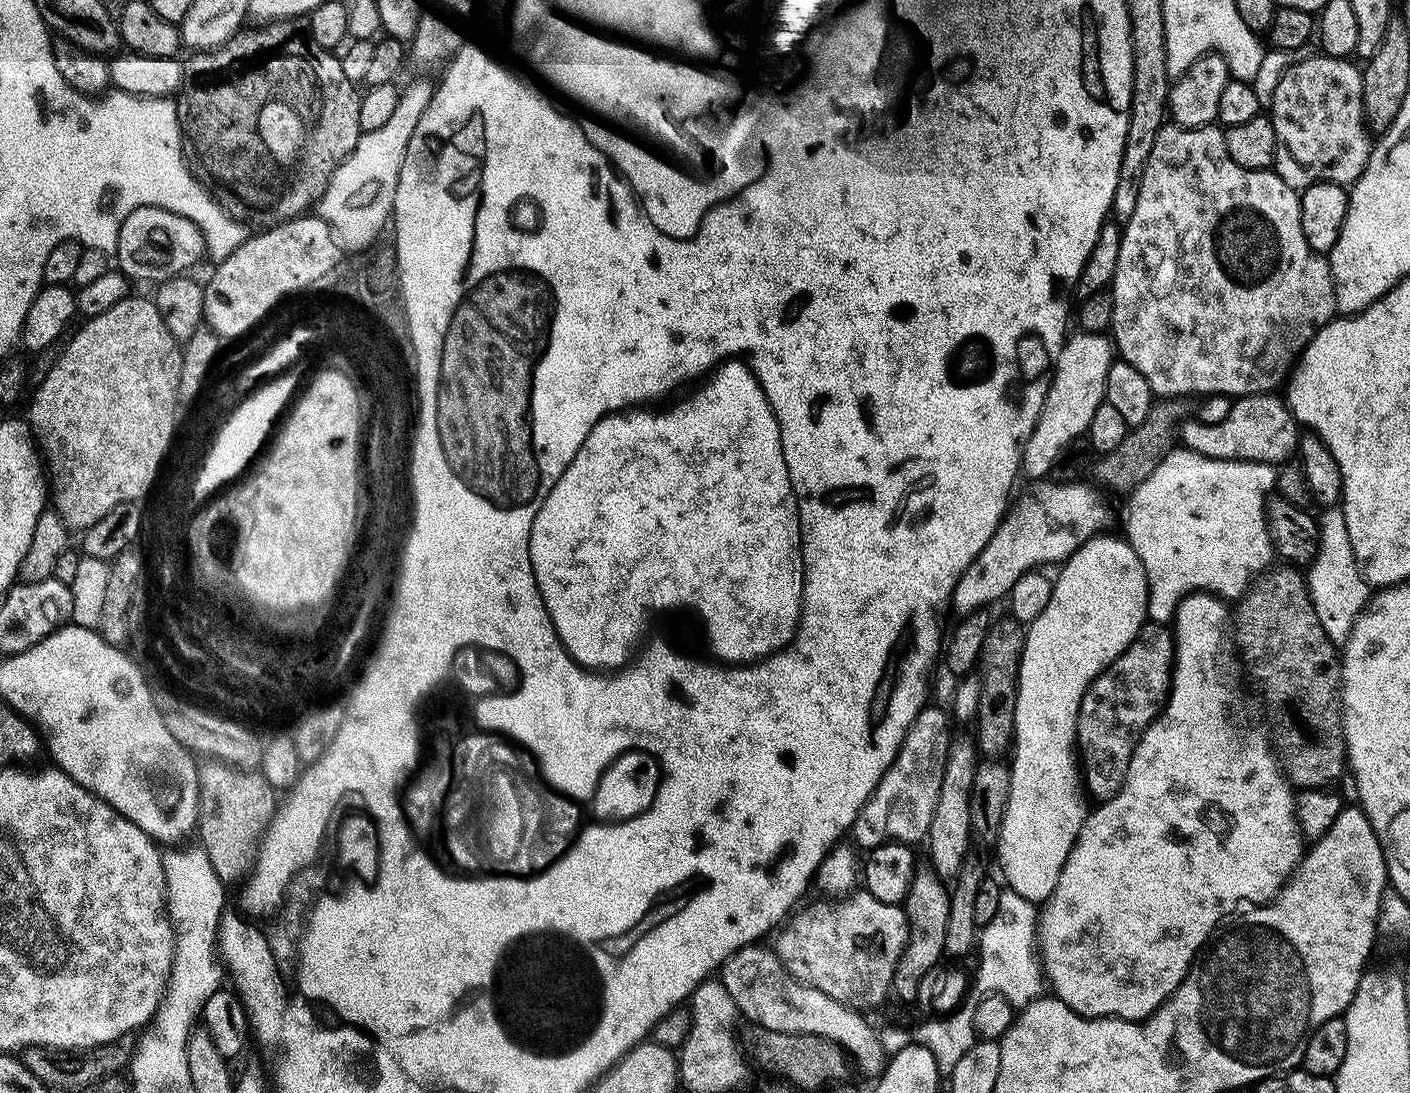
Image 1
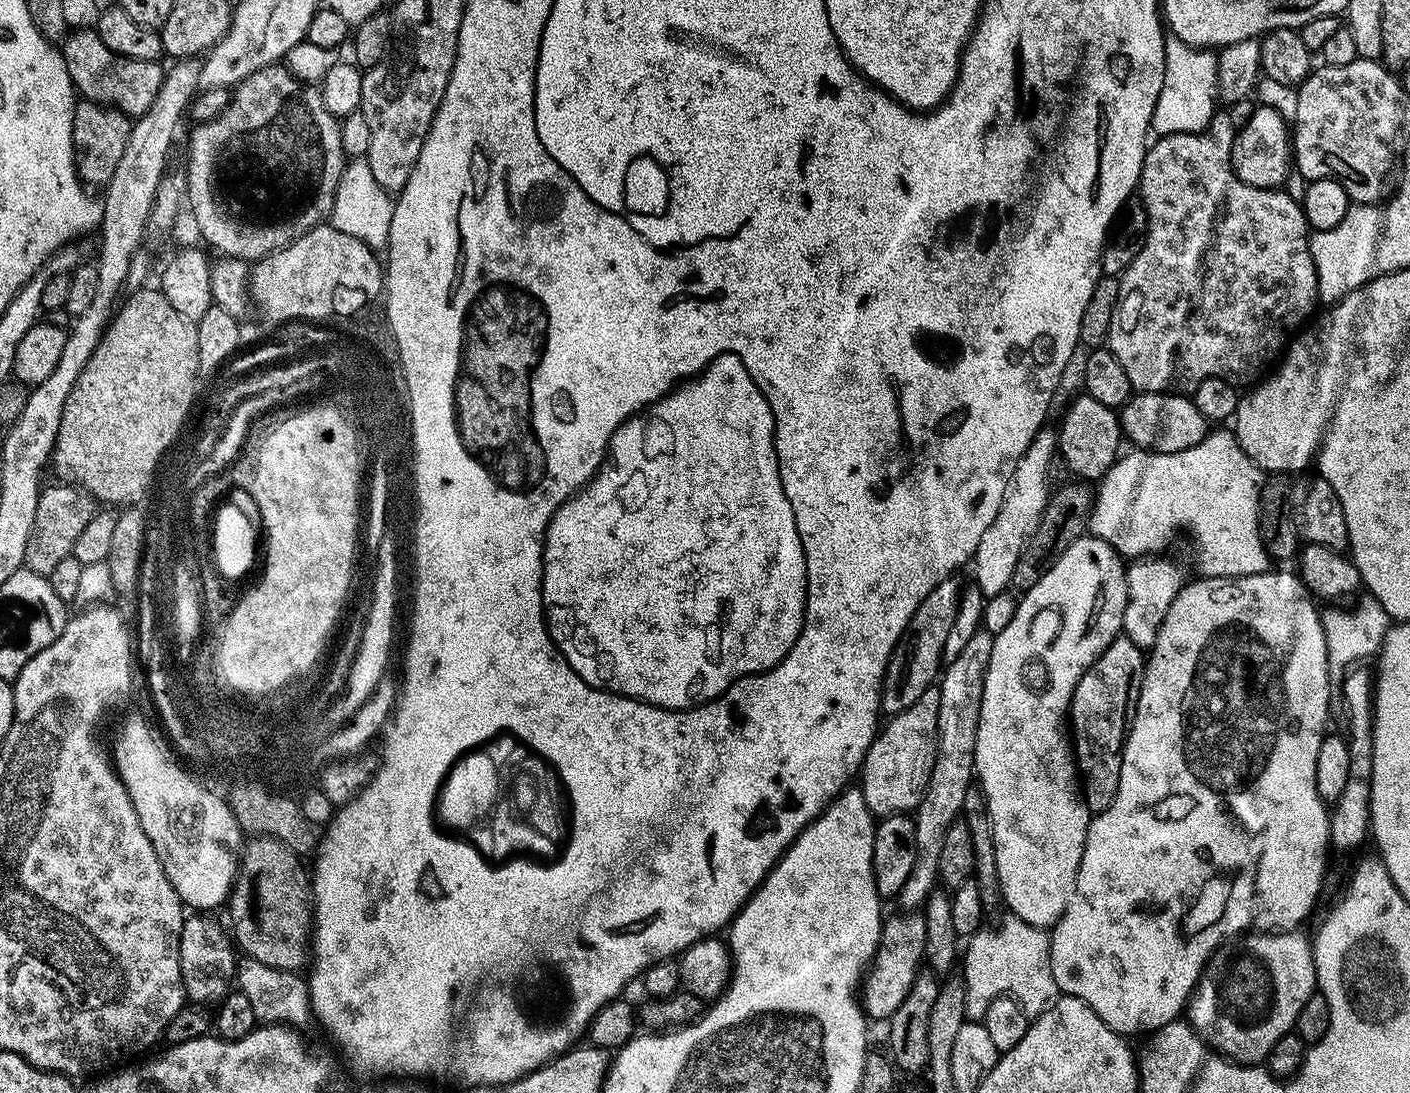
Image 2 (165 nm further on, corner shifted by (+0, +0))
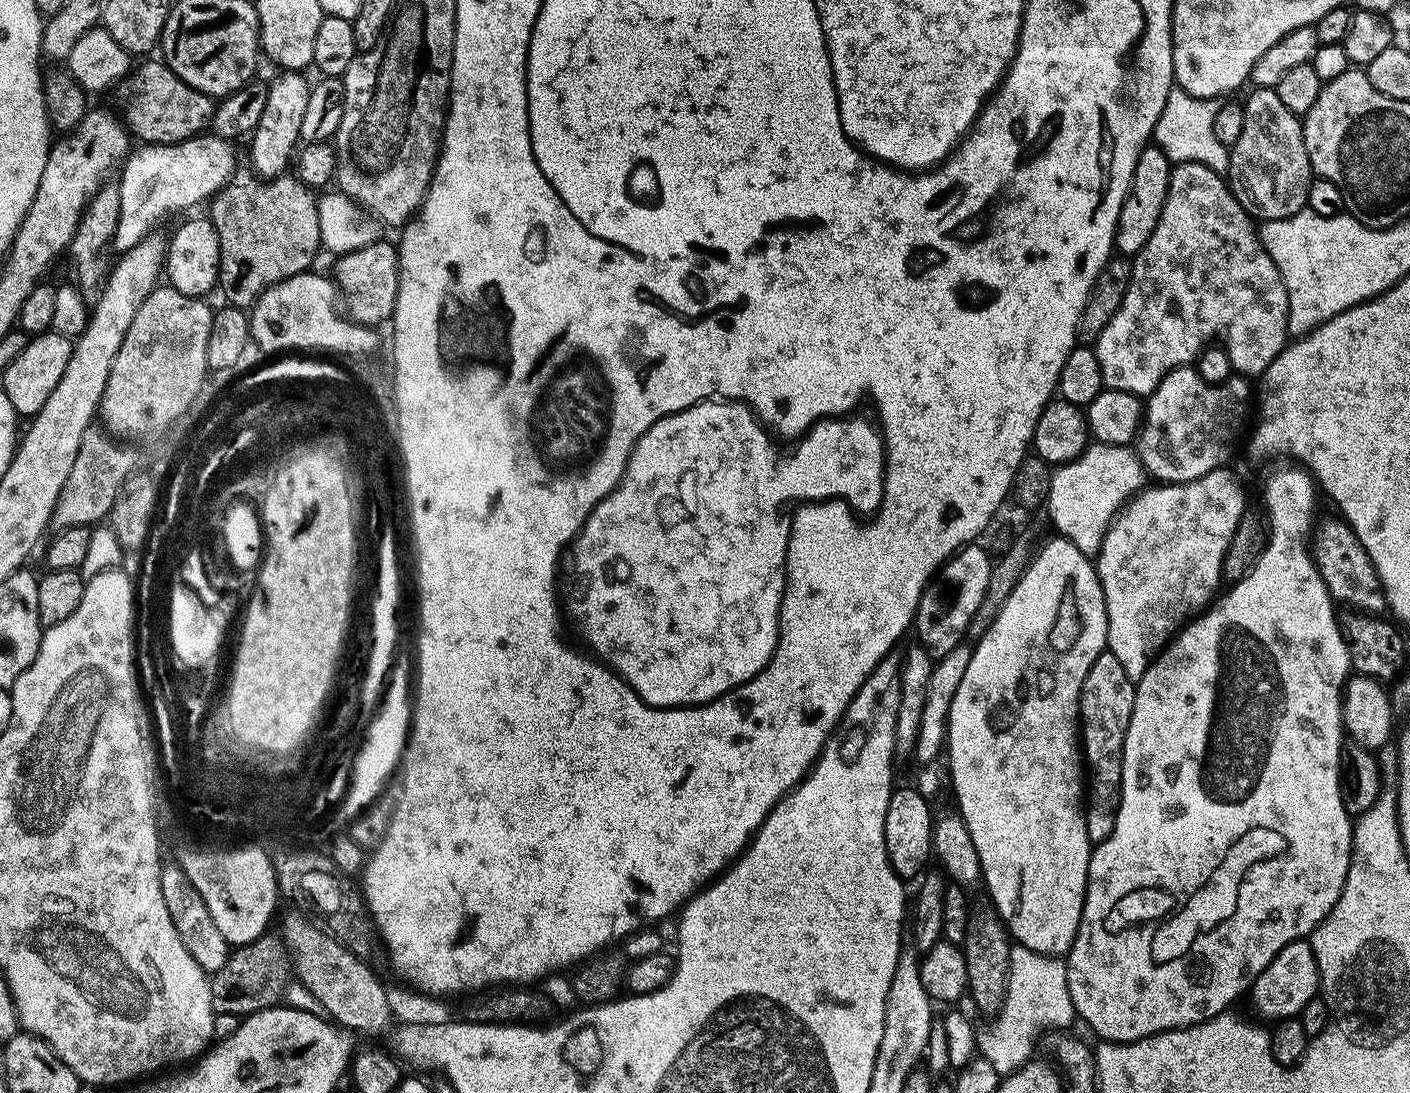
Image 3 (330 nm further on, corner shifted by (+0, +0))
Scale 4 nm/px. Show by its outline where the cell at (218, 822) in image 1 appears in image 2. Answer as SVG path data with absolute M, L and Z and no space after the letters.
M261 835L249 839L239 857L236 881L226 901L232 919L230 936L241 953L244 951L250 959L264 964L265 969L299 973L310 960L312 886L300 860L281 840Z

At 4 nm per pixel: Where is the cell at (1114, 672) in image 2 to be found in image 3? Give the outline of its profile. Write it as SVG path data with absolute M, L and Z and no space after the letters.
M1107 650L1094 658L1086 682L1082 682L1080 691L1080 738L1082 741L1082 759L1086 765L1086 830L1093 845L1101 844L1114 830L1116 815L1120 809L1120 791L1122 790L1122 762L1124 761L1124 743L1130 718L1134 714L1136 686L1133 680L1122 670L1118 658Z

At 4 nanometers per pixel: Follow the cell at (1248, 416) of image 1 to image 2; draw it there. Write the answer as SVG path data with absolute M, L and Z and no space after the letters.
M1136 392L1119 409L1120 430L1133 440L1135 447L1150 452L1177 452L1198 446L1209 435L1209 421L1204 419L1195 402L1184 394Z

